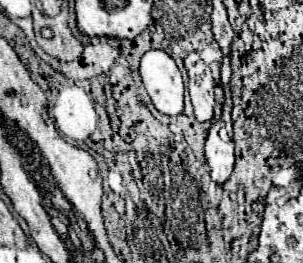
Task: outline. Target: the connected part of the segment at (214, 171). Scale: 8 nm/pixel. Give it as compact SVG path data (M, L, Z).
M226 102L226 108L222 110L222 120L210 128L206 138L206 160L210 166L210 176L216 184L224 184L234 168L230 104L232 102Z

